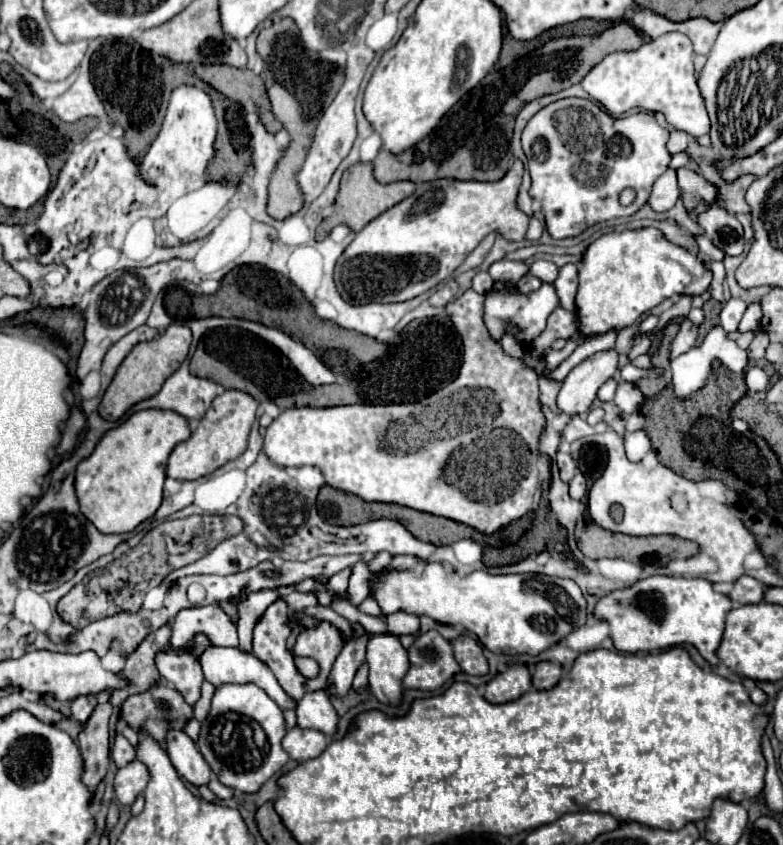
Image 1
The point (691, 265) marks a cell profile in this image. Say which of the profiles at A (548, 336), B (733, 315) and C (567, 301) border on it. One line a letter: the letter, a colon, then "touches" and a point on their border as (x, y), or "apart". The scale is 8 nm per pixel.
A: touches (575, 320)
B: apart
C: touches (577, 287)

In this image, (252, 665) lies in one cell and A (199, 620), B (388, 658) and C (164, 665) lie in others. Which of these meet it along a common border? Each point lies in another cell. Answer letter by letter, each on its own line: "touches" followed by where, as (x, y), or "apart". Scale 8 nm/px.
A: touches (225, 645)
B: apart
C: touches (201, 668)

